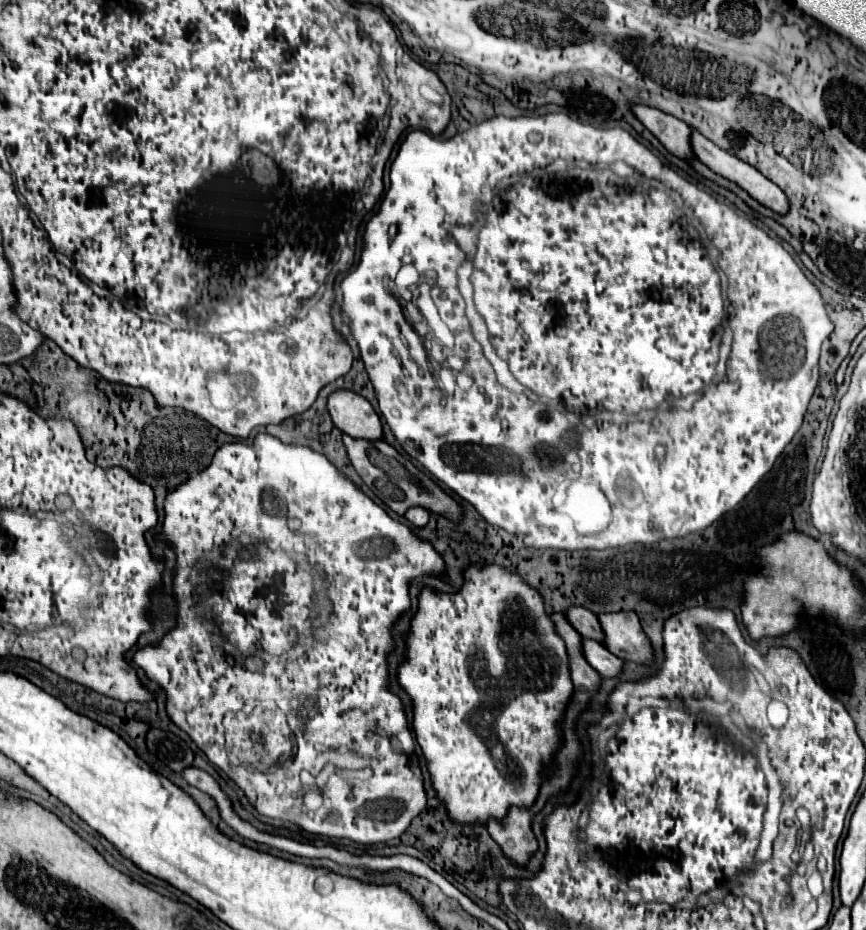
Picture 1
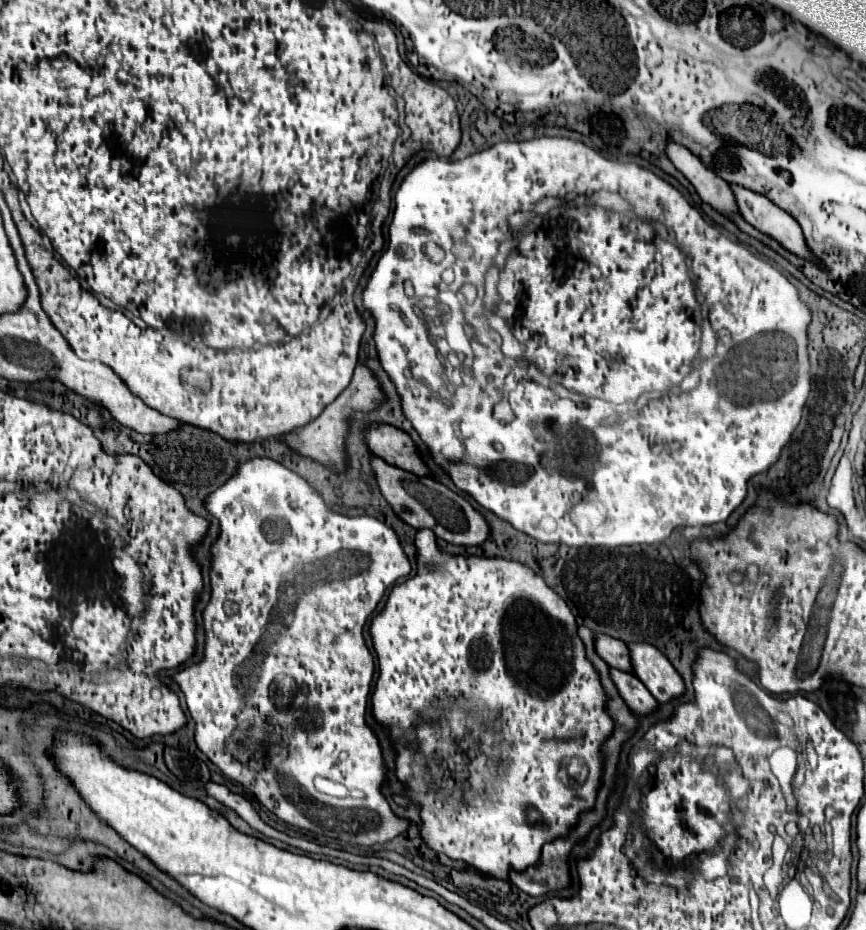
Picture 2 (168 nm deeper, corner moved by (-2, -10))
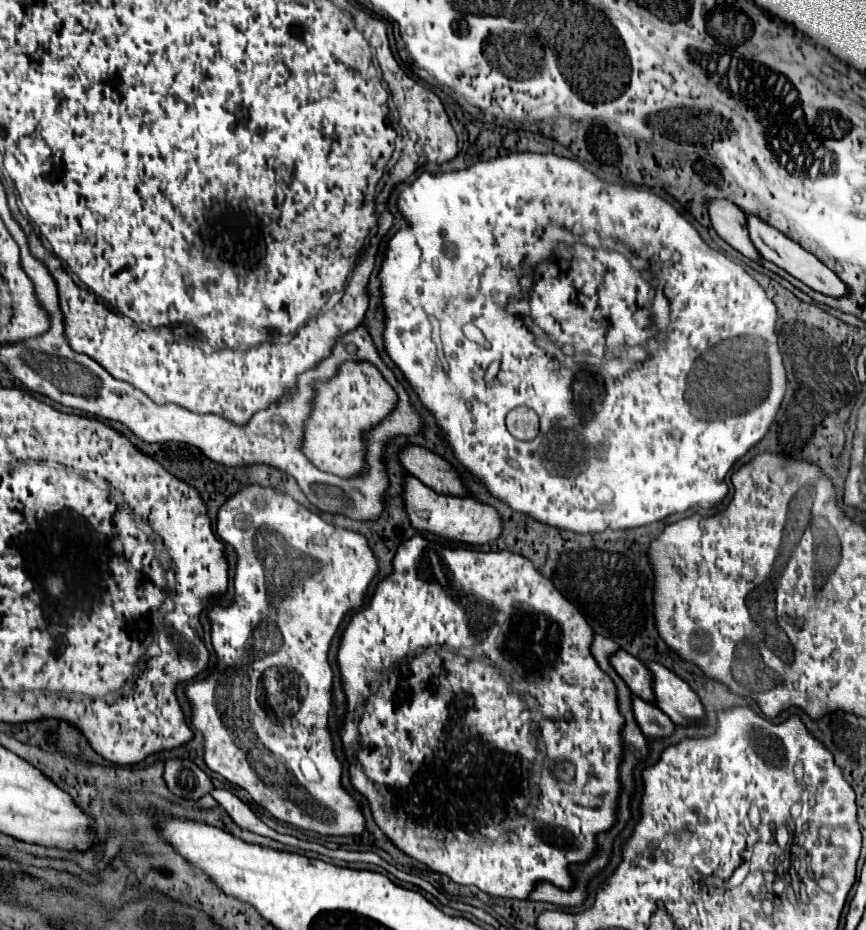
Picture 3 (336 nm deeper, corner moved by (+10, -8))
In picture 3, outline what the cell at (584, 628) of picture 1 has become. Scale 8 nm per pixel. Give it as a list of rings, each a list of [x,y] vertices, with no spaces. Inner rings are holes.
[[[620,650],[618,654],[612,656],[612,666],[638,698],[654,704],[652,674],[648,674],[648,666],[642,660],[638,660],[632,654]]]

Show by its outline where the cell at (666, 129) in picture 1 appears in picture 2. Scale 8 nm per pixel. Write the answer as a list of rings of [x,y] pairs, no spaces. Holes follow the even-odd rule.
[[[668,142],[666,156],[688,178],[688,182],[696,188],[698,196],[704,202],[708,202],[712,208],[720,210],[726,216],[730,212],[738,210],[730,186],[714,170],[710,170],[696,154],[692,154],[686,146],[682,146],[678,142]]]

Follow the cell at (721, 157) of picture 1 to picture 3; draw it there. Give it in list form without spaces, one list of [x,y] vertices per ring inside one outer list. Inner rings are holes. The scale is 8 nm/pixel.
[[[748,214],[748,230],[750,230],[750,238],[752,238],[754,246],[758,248],[758,252],[760,252],[766,260],[774,262],[778,268],[786,270],[786,272],[792,274],[796,280],[804,282],[808,288],[812,288],[812,290],[816,290],[816,292],[820,292],[820,294],[832,296],[832,298],[842,298],[842,296],[848,294],[848,286],[846,286],[828,266],[824,266],[814,254],[806,252],[800,244],[792,242],[790,238],[786,238],[786,236],[784,236],[782,232],[778,232],[776,228],[772,228],[772,226],[768,226],[766,222],[762,222],[760,218]]]

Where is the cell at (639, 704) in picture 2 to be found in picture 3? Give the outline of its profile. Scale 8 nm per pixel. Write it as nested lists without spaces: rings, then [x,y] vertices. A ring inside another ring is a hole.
[[[638,696],[632,698],[632,706],[634,706],[634,716],[638,726],[642,728],[642,732],[648,738],[660,740],[660,738],[668,738],[674,732],[674,722],[658,708],[658,706],[650,706],[648,702],[640,700]]]

